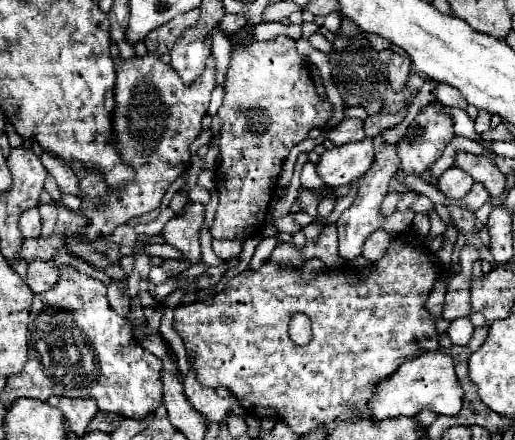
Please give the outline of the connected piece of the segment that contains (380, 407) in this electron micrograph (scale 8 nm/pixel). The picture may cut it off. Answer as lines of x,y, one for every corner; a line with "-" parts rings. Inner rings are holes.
440,351
422,353
400,365
400,369
386,381
382,381
370,401
370,411
376,419
388,417
414,417
422,409
436,411
440,415
456,415
464,403
464,389
454,371
454,359

